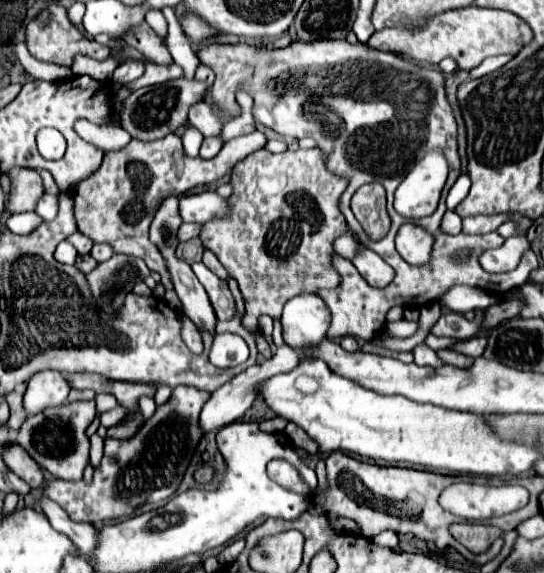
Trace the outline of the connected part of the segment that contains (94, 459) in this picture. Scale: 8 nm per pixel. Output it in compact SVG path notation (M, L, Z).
M95 433L90 438L90 450L89 450L89 457L90 457L90 463L94 467L98 467L100 464L100 461L103 456L103 446L104 446L104 440L102 437L98 435L98 433Z

